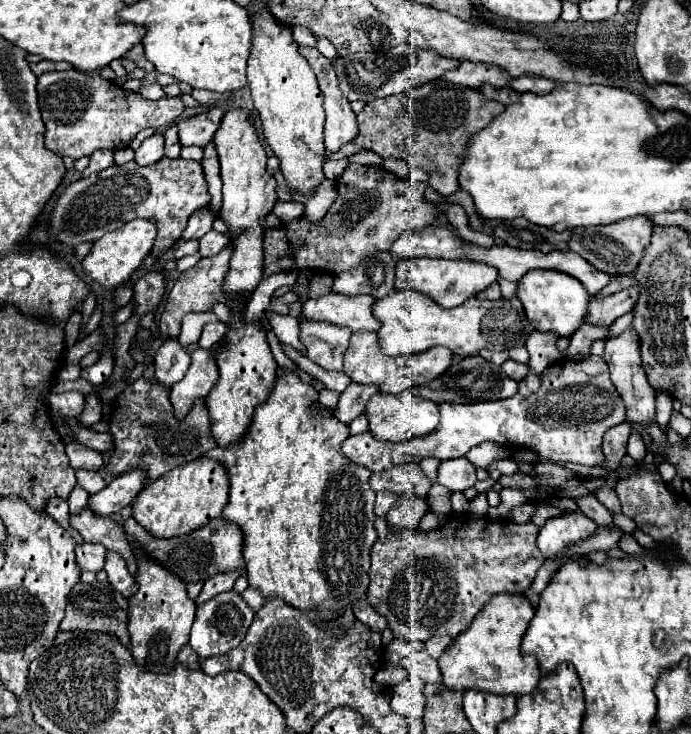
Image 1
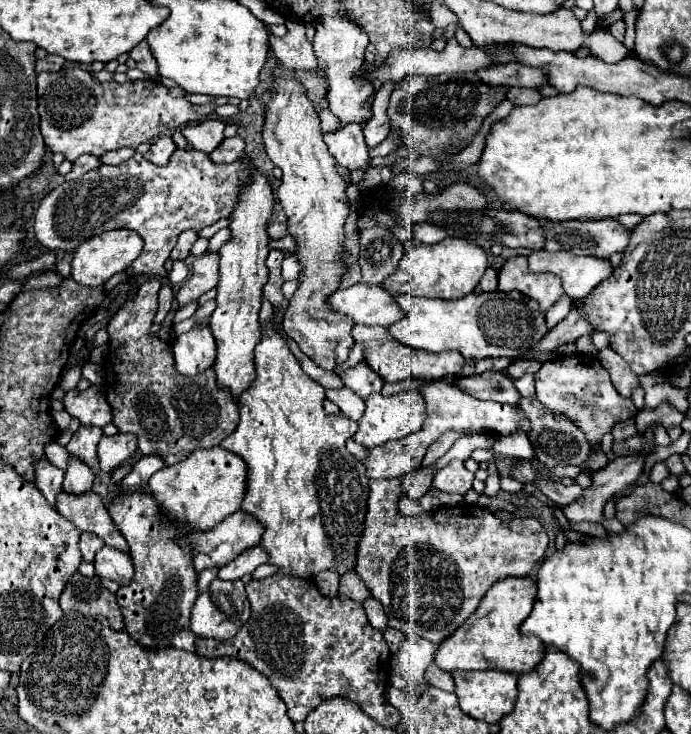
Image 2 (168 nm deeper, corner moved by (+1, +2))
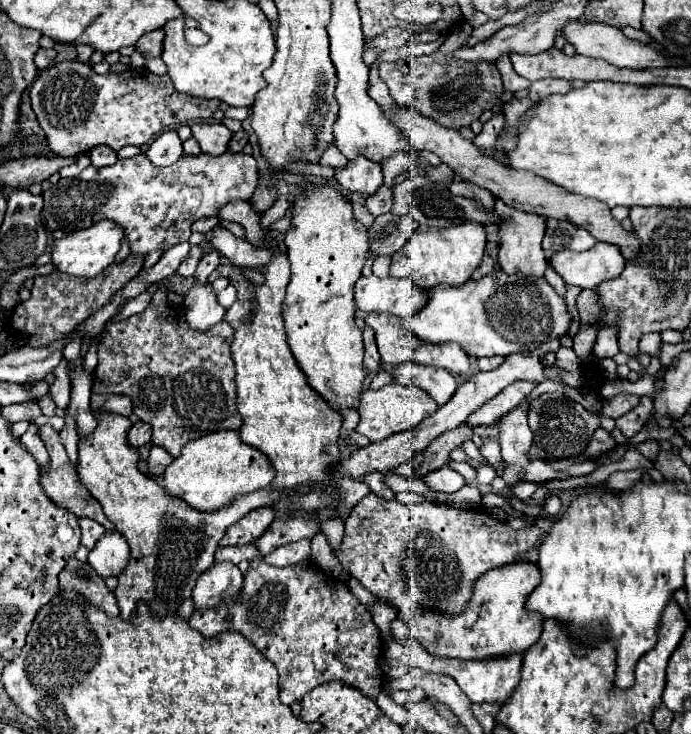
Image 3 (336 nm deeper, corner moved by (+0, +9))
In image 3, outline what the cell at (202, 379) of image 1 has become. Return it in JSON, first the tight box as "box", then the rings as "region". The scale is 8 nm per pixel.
{"box":[185,283,225,331],"region":[[[193,283],[191,291],[185,295],[185,319],[195,331],[209,331],[209,327],[223,321],[225,309],[217,305],[217,297],[211,291],[211,285]]]}

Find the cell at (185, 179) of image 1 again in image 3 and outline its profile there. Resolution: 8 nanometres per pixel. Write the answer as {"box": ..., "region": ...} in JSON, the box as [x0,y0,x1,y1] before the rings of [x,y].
{"box":[43,153,259,255],"region":[[[139,153],[129,159],[119,159],[109,167],[89,165],[73,179],[59,179],[57,185],[43,191],[45,207],[43,217],[49,231],[73,233],[87,229],[91,223],[101,219],[111,219],[119,223],[129,240],[131,255],[147,255],[151,251],[167,251],[169,247],[187,241],[191,235],[191,225],[199,219],[219,217],[219,211],[233,199],[249,201],[259,183],[259,167],[253,155],[249,153],[225,153],[225,155],[181,155],[181,159],[169,167],[157,167],[149,163],[145,153]]]}

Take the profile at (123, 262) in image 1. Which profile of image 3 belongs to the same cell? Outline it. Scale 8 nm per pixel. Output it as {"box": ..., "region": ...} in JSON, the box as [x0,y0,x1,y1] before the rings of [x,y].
{"box":[51,221,125,279],"region":[[[97,221],[89,229],[75,231],[71,235],[65,235],[63,239],[57,239],[51,249],[51,255],[53,255],[51,263],[63,273],[69,273],[73,277],[91,279],[91,277],[99,275],[101,271],[105,271],[105,267],[109,267],[115,261],[123,239],[125,239],[125,231],[121,231],[121,227],[117,227],[117,223]]]}

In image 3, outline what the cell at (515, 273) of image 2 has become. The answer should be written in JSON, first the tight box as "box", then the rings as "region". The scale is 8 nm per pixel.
{"box":[495,200,549,277],"region":[[[502,200],[495,201],[495,211],[503,217],[503,223],[499,229],[501,241],[499,241],[499,255],[497,255],[501,269],[505,273],[523,273],[527,277],[543,277],[549,267],[549,261],[541,249],[541,239],[545,233],[545,219],[533,213],[517,211],[505,205]]]}

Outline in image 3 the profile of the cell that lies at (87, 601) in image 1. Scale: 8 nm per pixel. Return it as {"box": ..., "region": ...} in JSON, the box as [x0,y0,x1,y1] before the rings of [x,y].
{"box":[59,561,119,617],"region":[[[69,561],[67,567],[59,573],[59,587],[61,591],[77,591],[83,595],[91,605],[103,609],[109,617],[119,615],[119,605],[115,595],[107,589],[105,581],[89,563],[75,563]]]}

